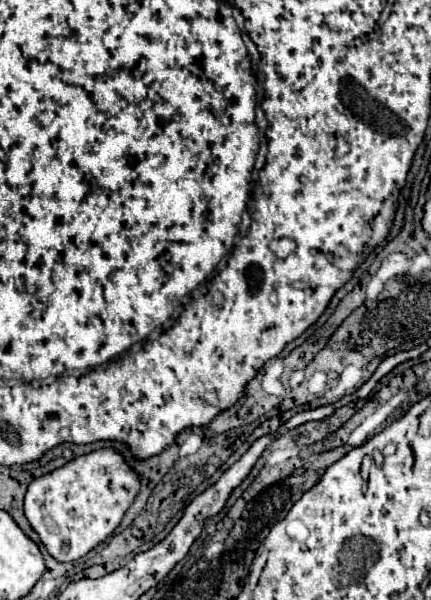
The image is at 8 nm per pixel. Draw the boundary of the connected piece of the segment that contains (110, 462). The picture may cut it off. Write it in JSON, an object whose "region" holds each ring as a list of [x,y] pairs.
{"region":[[[100,449],[76,457],[56,469],[56,475],[44,475],[32,481],[24,497],[24,515],[56,561],[78,561],[88,551],[104,543],[120,525],[138,489],[138,475],[126,465],[124,457],[114,449]]]}

